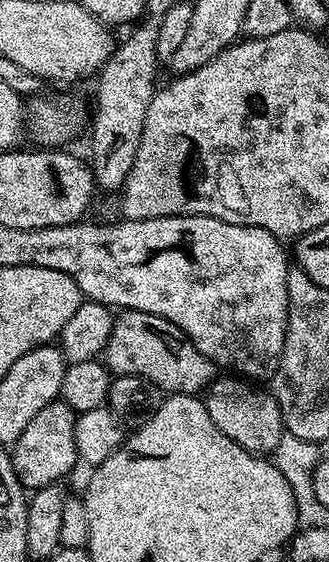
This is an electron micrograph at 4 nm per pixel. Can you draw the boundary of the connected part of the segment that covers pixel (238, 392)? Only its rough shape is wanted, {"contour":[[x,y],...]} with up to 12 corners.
{"contour":[[235,375],[209,386],[209,419],[233,443],[274,454],[285,432],[274,393]]}

